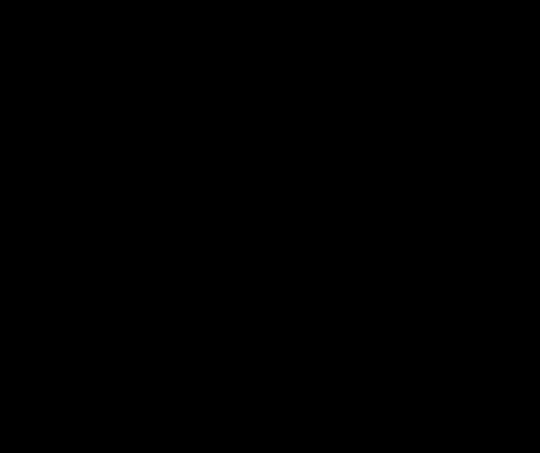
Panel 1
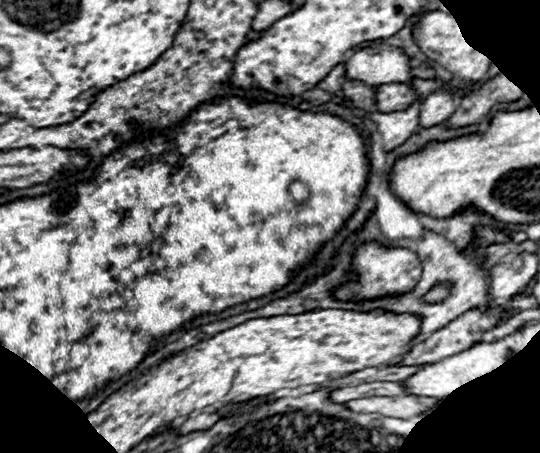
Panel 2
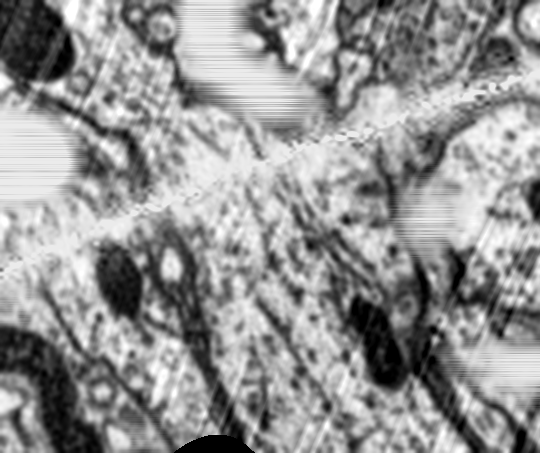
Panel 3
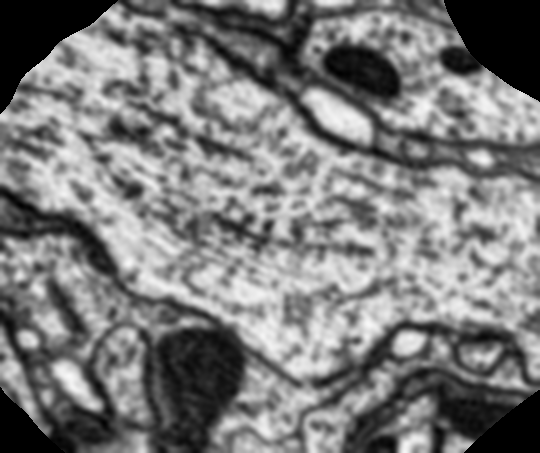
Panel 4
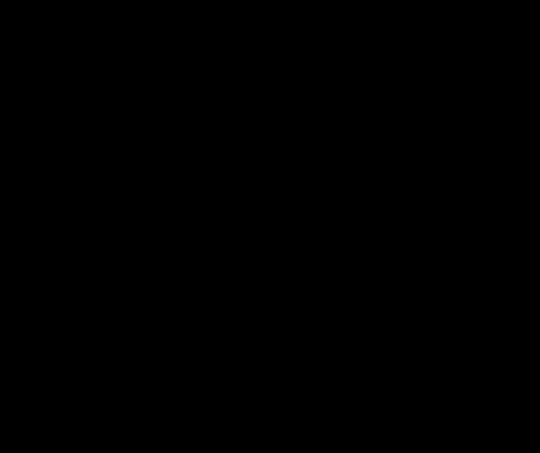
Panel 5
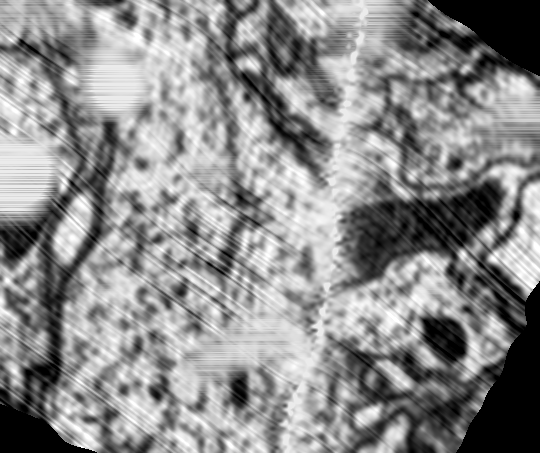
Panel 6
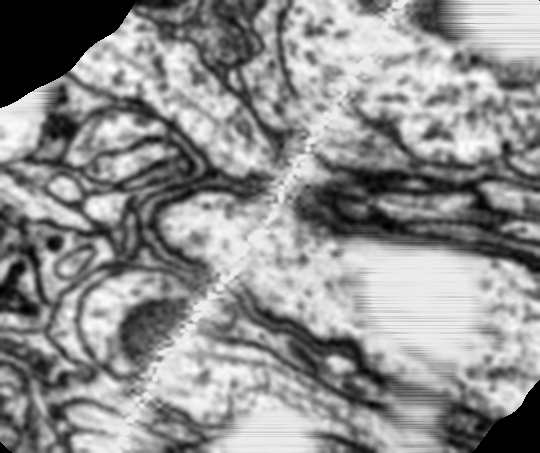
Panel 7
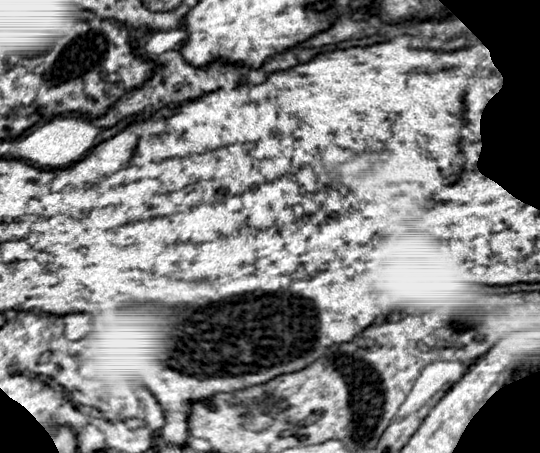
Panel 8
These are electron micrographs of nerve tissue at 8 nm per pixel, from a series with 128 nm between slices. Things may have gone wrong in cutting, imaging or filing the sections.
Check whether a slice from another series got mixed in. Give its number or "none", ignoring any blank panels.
none

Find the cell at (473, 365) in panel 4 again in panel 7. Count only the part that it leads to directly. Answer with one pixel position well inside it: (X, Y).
(65, 187)

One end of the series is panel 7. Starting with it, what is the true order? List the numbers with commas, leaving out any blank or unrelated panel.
7, 2, 3, 6, 4, 8

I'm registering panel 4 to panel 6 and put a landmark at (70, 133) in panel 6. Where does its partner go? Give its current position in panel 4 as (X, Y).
(422, 132)

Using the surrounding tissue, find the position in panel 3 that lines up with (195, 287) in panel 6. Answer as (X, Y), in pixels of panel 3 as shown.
(302, 269)

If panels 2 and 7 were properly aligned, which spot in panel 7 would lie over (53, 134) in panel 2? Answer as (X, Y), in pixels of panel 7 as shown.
(455, 176)

